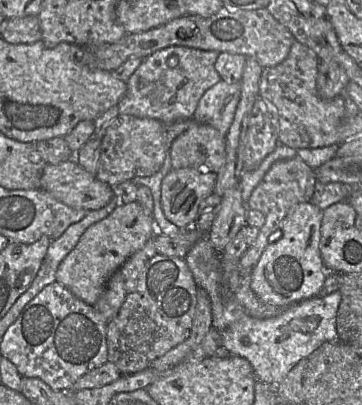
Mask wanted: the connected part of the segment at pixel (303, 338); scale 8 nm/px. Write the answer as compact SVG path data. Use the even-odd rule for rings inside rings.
M208 231L208 236L198 240L184 259L194 281L209 294L212 326L220 332L222 346L227 348L231 355L247 359L253 367L256 380L280 384L301 359L310 356L326 342L338 342L336 315L341 302L339 291L287 306L282 314L275 317L255 318L246 312L231 293L222 264L222 253L213 247Z

